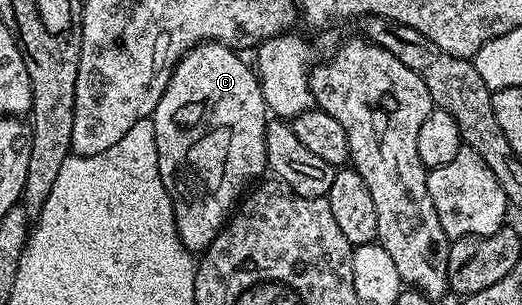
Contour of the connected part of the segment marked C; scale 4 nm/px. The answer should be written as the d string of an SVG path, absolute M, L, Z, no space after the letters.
M202 42L198 46L194 46L181 60L174 66L174 71L170 74L170 79L166 85L164 96L160 96L160 104L156 104L152 119L155 126L156 152L159 153L159 172L162 177L164 187L167 188L168 196L175 210L176 232L183 244L191 252L201 252L209 248L212 240L216 240L218 231L226 225L231 217L232 211L235 209L236 203L239 201L240 195L247 189L253 178L261 179L266 165L266 124L268 121L268 111L264 104L264 96L262 89L258 83L257 73L242 58L237 58L235 51L228 46L221 46L218 42Z

